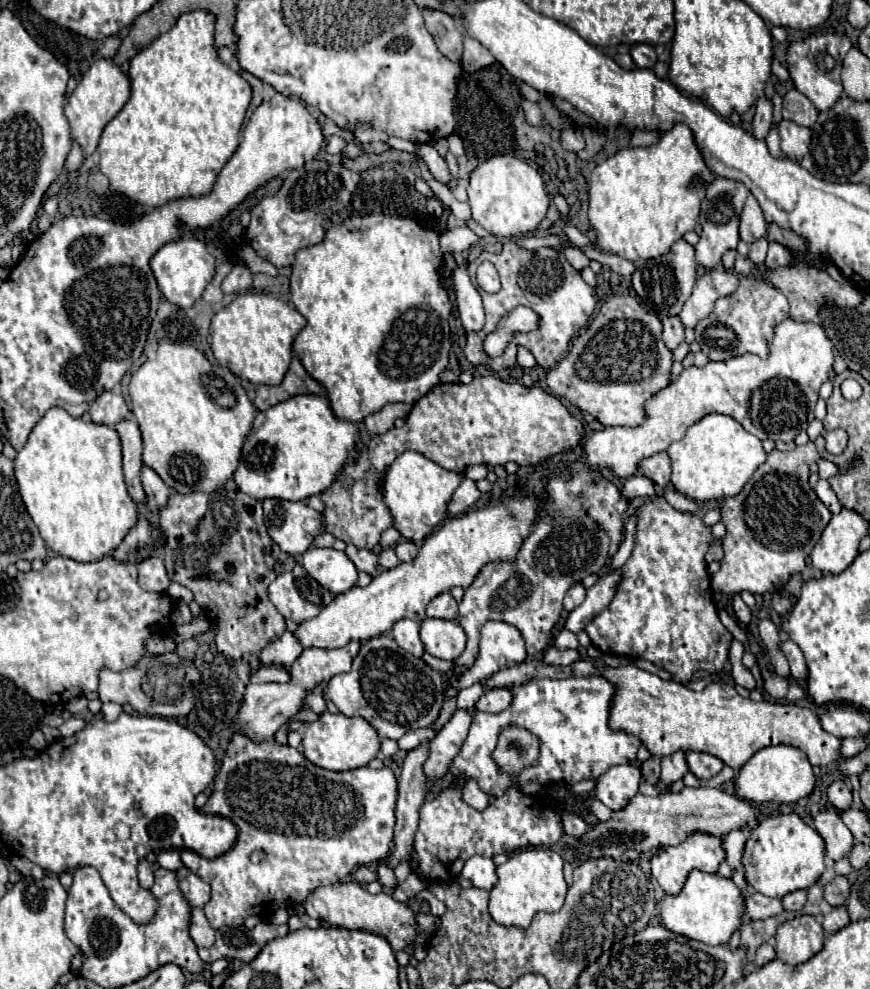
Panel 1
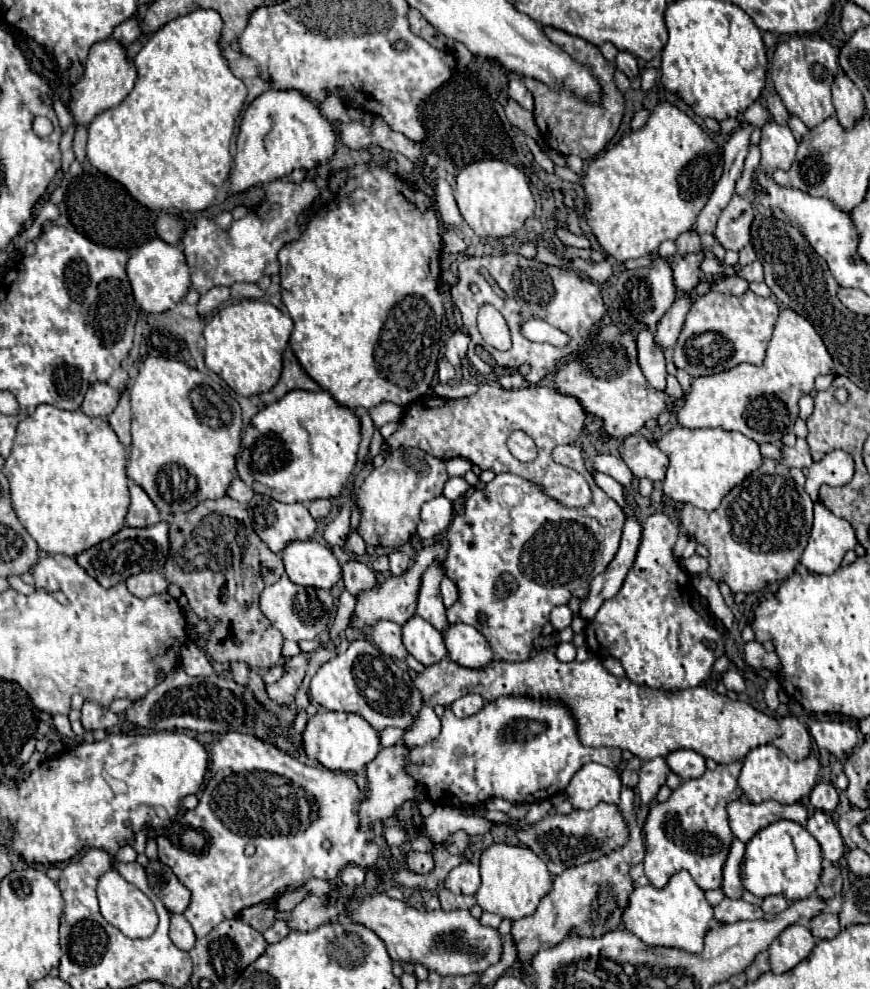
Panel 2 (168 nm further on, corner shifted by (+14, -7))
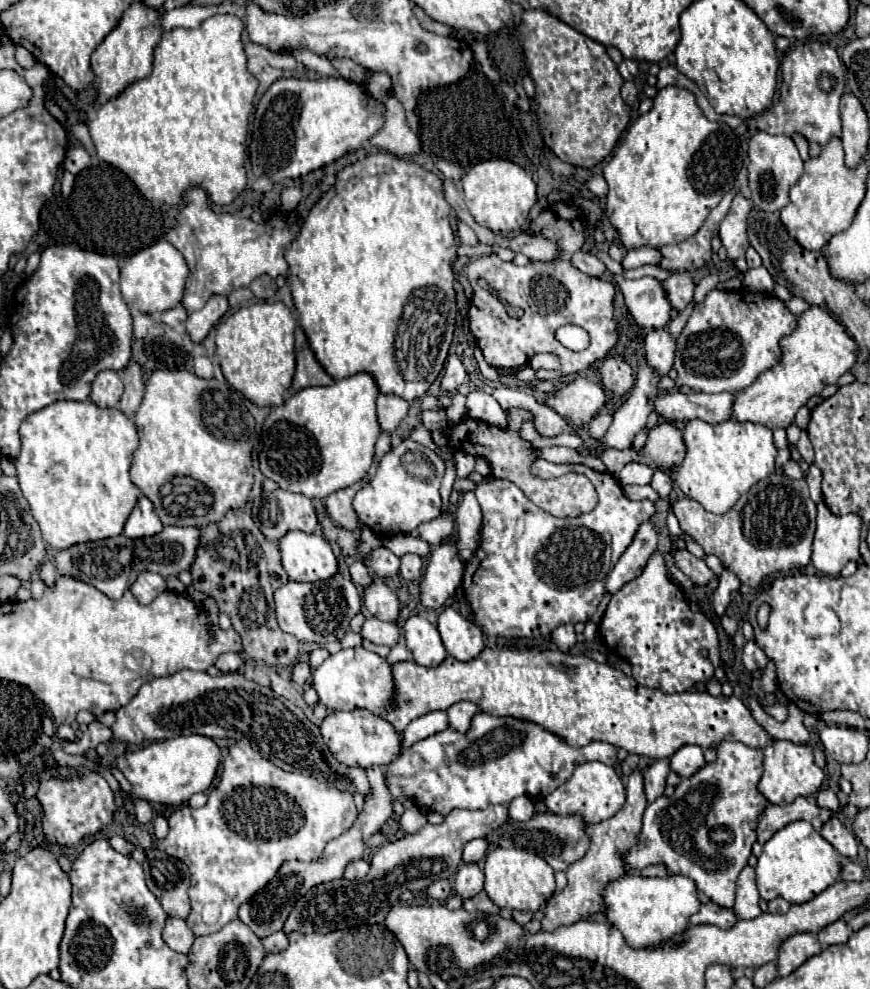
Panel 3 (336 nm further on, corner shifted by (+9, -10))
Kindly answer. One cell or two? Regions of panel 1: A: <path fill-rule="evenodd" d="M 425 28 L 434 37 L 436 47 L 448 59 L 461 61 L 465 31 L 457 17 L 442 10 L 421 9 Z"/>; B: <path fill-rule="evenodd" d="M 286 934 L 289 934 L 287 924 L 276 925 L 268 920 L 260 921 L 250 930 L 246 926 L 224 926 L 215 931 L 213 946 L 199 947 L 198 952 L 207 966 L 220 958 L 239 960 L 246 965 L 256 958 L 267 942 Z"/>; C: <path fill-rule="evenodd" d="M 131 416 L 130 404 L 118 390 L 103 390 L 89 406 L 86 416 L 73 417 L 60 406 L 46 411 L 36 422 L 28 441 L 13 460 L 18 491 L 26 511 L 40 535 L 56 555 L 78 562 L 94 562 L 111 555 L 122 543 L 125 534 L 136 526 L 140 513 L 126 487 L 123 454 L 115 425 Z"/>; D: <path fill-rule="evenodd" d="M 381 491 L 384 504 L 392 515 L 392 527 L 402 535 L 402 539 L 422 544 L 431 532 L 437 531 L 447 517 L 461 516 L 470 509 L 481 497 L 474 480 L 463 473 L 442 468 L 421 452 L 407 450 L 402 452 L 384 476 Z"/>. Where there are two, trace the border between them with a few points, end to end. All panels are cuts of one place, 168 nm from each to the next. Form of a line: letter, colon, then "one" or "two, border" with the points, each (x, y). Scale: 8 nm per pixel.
A: one
B: one
C: two, border (86, 416), (97, 423), (114, 426)
D: two, border (465, 477), (449, 497), (446, 506), (449, 516)

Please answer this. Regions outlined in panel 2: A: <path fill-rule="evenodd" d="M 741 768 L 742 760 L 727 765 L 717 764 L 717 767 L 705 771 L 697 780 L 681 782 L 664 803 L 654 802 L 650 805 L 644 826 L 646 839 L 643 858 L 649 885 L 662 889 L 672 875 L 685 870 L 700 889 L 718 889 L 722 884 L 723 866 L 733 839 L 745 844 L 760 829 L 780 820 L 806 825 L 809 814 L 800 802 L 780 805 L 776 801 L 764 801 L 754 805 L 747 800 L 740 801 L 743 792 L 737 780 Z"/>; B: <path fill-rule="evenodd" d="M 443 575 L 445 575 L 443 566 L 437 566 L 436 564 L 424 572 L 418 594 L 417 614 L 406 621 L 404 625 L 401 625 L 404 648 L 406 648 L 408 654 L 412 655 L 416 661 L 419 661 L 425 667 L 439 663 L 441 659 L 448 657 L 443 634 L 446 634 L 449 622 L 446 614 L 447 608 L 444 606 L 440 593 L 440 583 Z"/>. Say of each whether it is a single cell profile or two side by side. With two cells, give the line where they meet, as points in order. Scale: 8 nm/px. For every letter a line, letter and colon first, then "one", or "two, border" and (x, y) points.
A: two, border (738, 800), (733, 800), (725, 808), (728, 826), (734, 838)
B: two, border (416, 614), (430, 622), (443, 633)

